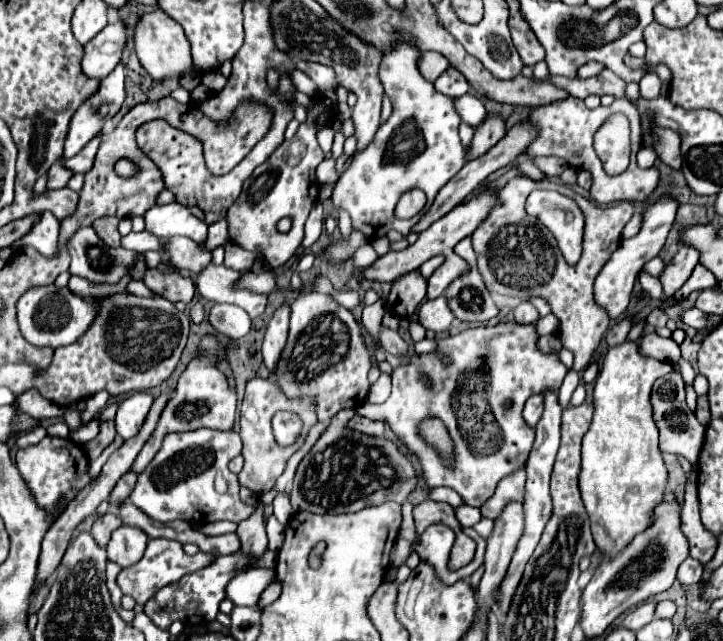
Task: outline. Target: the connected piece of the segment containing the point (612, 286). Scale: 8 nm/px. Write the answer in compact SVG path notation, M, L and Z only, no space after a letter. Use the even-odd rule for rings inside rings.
M663 194L655 204L649 204L641 216L641 230L637 232L637 236L623 240L621 246L617 248L617 254L613 254L609 258L609 262L603 266L603 270L599 272L597 280L595 280L595 300L599 300L599 304L603 304L603 308L607 308L607 312L611 312L611 318L617 318L625 312L629 300L631 300L631 292L633 292L633 284L637 280L637 274L641 272L643 264L649 262L651 258L655 258L659 254L659 250L665 244L665 238L671 230L671 224L675 220L679 202L673 200L669 194Z

